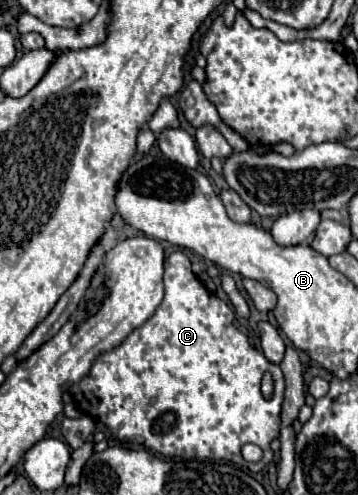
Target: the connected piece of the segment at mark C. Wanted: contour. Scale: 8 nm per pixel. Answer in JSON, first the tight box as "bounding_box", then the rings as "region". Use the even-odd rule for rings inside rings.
{"bounding_box":[69,252,285,472],"region":[[[173,252],[167,258],[163,284],[165,296],[155,314],[143,326],[135,328],[117,348],[97,356],[91,372],[79,384],[69,388],[75,404],[91,418],[107,424],[119,440],[141,444],[164,457],[229,460],[247,466],[251,472],[263,470],[273,458],[271,440],[279,436],[279,412],[285,390],[281,368],[269,366],[263,352],[251,346],[247,336],[233,326],[235,312],[225,300],[203,286],[183,252]],[[265,372],[271,372],[273,376],[271,398],[261,394]],[[247,442],[253,442],[263,450],[261,462],[249,464],[241,458],[241,446]]]}

